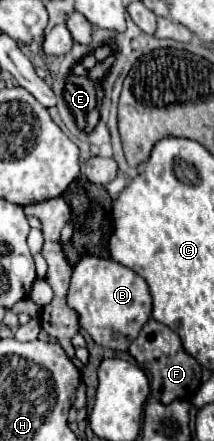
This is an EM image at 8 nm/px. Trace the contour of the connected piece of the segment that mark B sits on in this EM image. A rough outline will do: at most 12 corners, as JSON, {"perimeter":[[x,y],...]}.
{"perimeter":[[98,256],[68,306],[90,338],[128,350],[152,312],[142,276]]}

